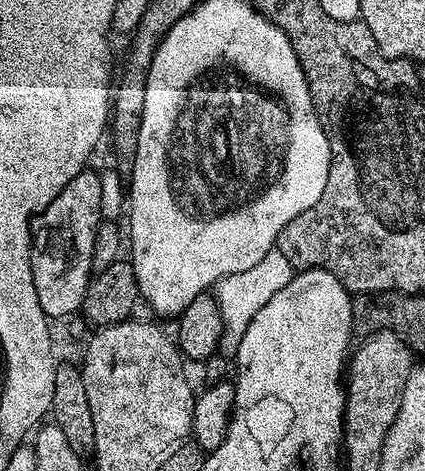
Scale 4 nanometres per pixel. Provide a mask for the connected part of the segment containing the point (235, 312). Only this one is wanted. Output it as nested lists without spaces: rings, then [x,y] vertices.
[[[274,247],[271,251],[267,251],[267,255],[263,255],[263,259],[259,259],[259,263],[255,263],[255,267],[247,267],[247,271],[232,273],[217,282],[215,296],[217,298],[221,322],[223,323],[219,346],[221,353],[226,355],[236,354],[239,343],[243,339],[243,331],[247,331],[247,327],[251,323],[253,316],[275,294],[283,291],[283,287],[287,287],[287,283],[294,276],[295,265],[291,260],[290,254],[279,251]]]

